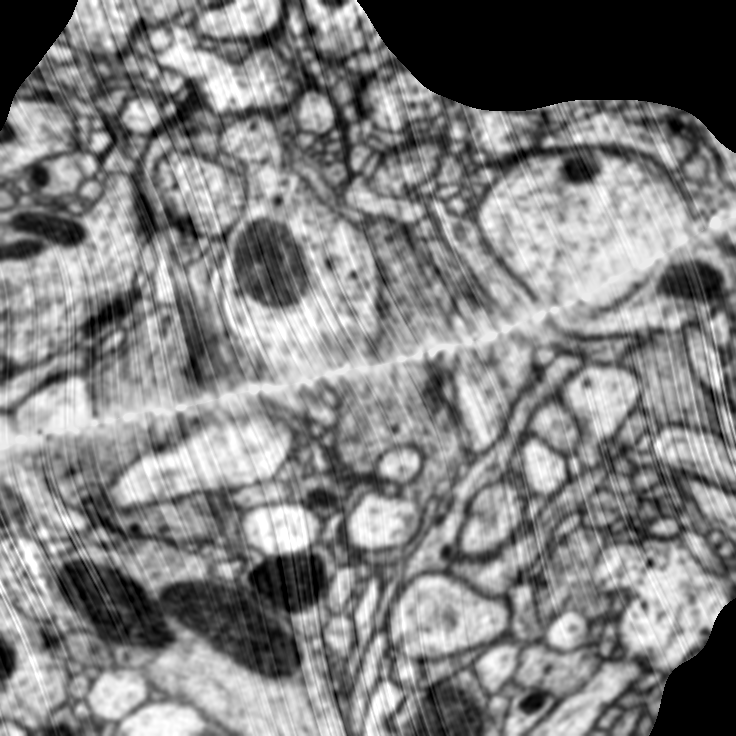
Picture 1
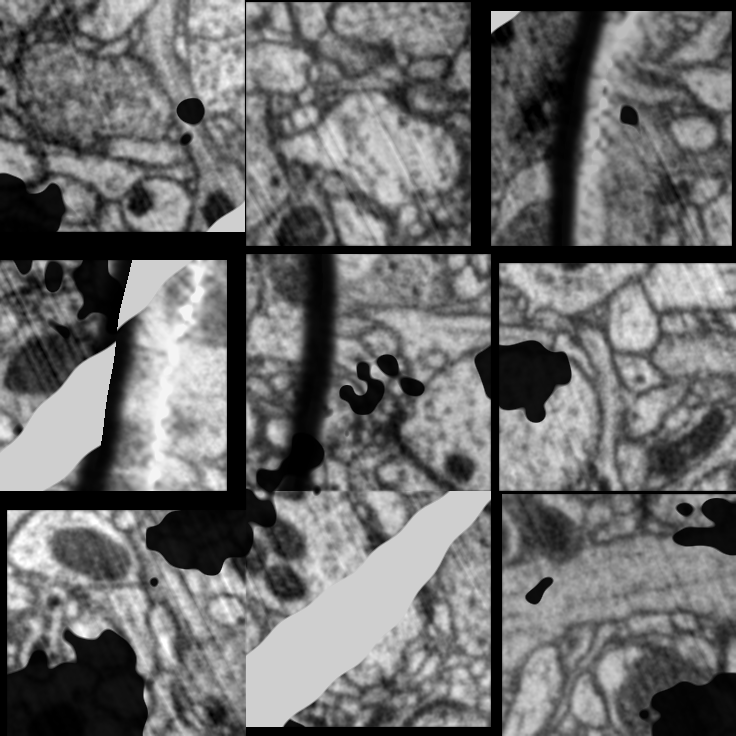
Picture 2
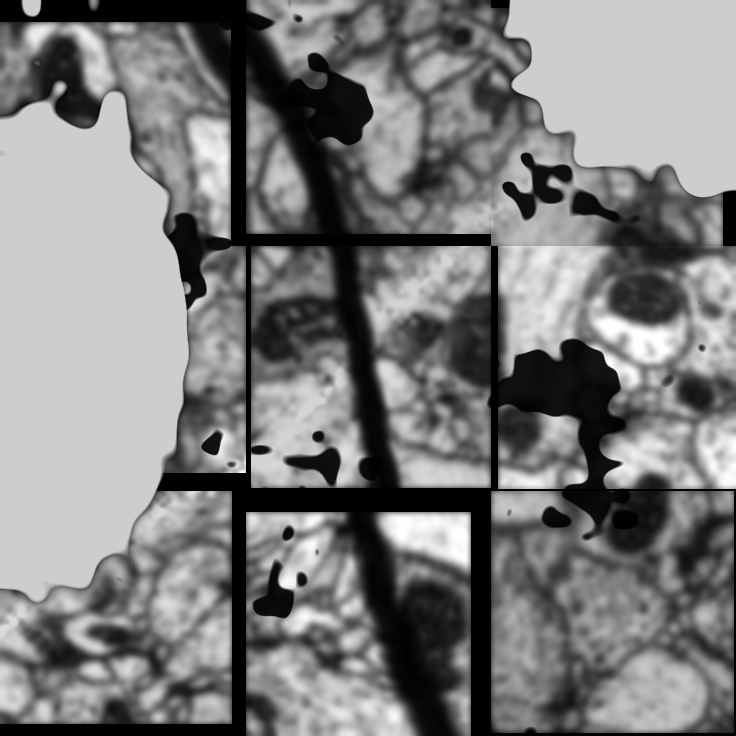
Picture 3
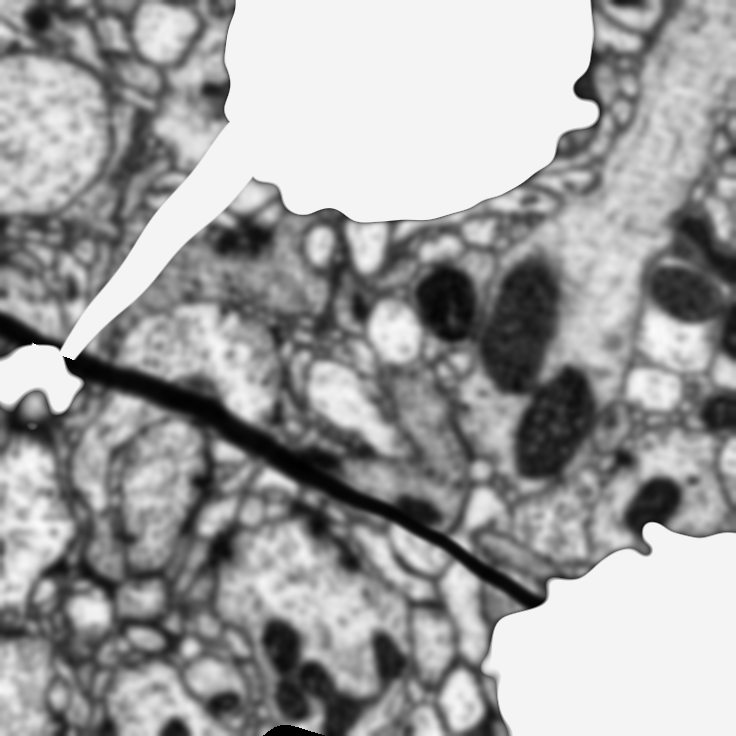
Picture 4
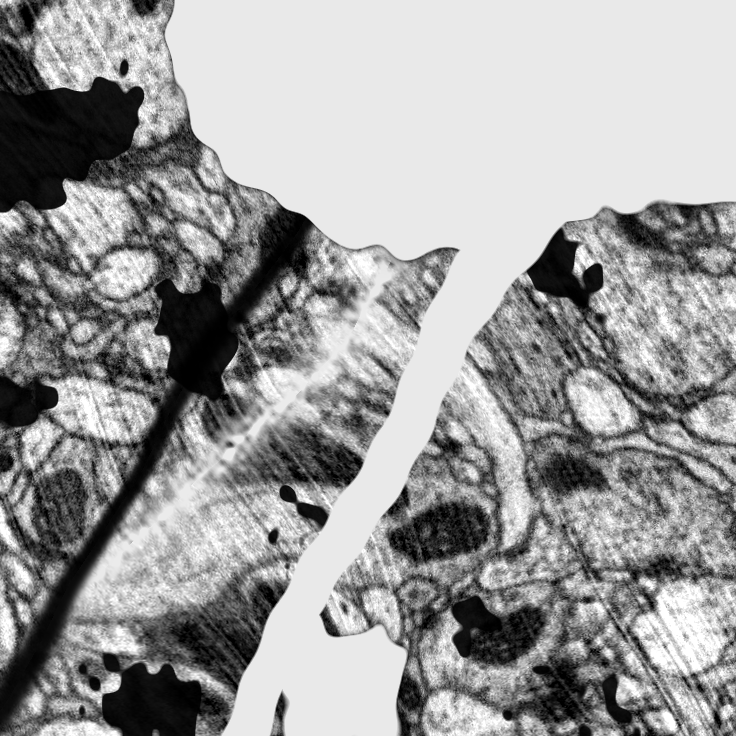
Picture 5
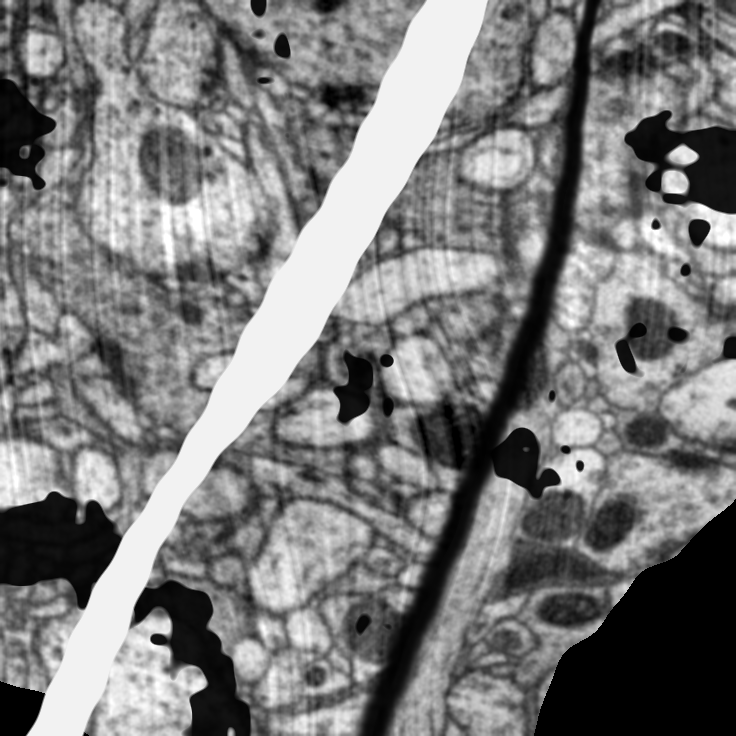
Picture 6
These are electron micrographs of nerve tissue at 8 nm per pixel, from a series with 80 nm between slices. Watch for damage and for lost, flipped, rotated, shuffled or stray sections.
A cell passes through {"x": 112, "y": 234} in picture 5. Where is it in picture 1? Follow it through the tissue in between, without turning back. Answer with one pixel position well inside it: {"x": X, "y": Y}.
{"x": 601, "y": 399}

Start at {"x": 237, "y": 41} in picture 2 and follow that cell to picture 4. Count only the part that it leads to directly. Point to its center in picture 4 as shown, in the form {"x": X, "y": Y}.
{"x": 555, "y": 523}

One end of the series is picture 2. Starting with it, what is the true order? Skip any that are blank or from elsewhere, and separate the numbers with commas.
2, 4, 1, 6, 5, 3

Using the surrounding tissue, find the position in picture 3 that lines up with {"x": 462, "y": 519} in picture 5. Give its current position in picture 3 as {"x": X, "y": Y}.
{"x": 506, "y": 432}

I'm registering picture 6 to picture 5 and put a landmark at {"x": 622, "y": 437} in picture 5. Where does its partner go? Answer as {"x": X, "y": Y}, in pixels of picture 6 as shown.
{"x": 536, "y": 150}

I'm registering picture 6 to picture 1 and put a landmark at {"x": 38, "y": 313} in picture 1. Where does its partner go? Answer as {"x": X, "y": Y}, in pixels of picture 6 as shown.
{"x": 478, "y": 78}

